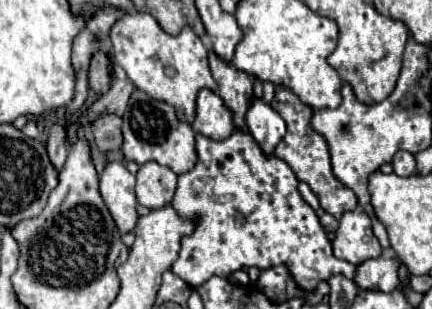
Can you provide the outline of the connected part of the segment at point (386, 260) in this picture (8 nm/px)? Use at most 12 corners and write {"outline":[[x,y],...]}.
{"outline":[[371,258],[357,266],[353,282],[363,290],[399,286],[399,260]]}

